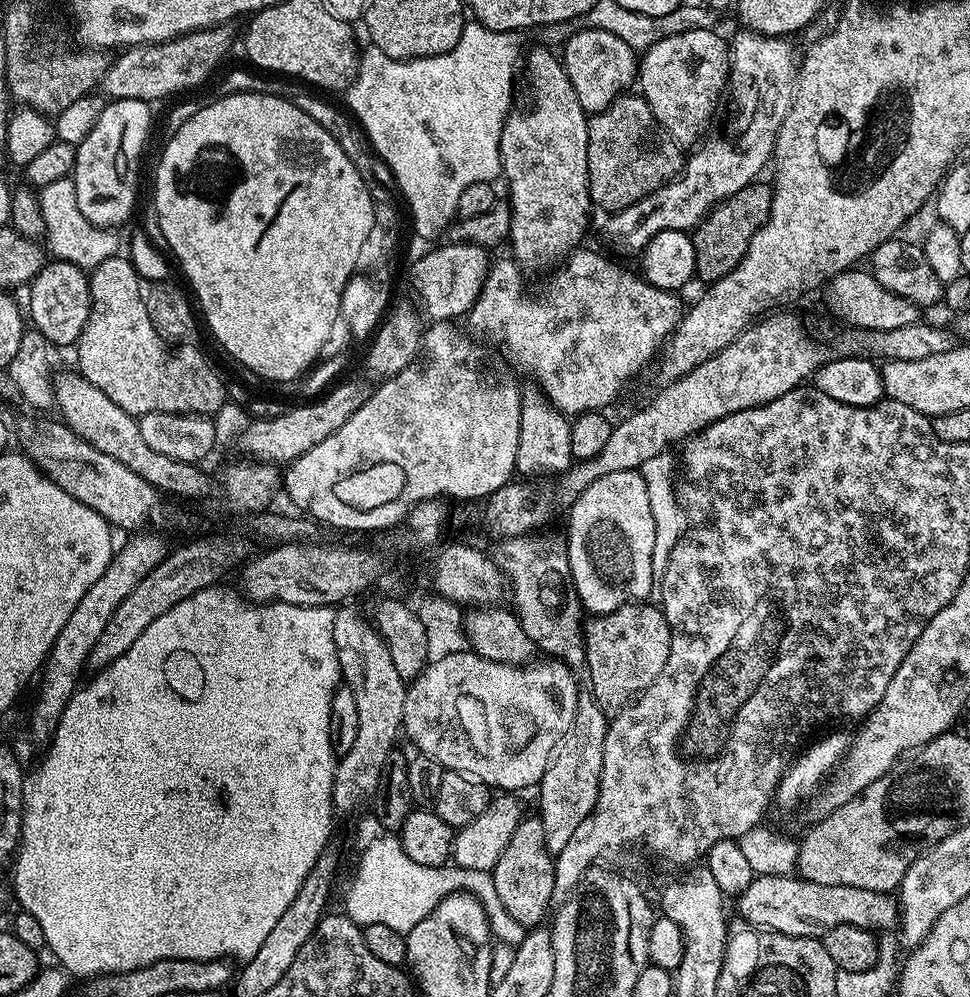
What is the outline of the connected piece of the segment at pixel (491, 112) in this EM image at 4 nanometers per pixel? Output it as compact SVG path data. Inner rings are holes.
M475 22L465 23L459 42L446 54L423 56L417 60L395 60L375 46L360 56L356 77L345 94L349 111L360 124L369 145L388 164L402 195L408 199L412 224L428 242L441 239L440 234L457 219L458 198L474 182L492 182L501 175L500 131L514 107L512 79L516 76L516 59L521 59L520 32L495 32Z

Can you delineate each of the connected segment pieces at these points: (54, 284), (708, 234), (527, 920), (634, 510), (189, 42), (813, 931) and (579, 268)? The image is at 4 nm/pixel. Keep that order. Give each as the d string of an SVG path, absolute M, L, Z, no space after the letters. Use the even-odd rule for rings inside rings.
M55 258L49 259L26 288L26 312L30 317L31 327L41 332L55 346L75 345L90 318L92 299L89 279L89 273L77 264Z
M753 182L748 184L738 194L726 198L722 203L709 211L708 215L696 225L691 233L696 259L697 277L704 282L721 280L730 274L742 262L746 250L750 246L750 238L764 225L770 212L772 190L767 183Z
M539 815L521 819L520 825L510 834L510 842L506 842L506 850L492 867L494 890L498 890L498 898L502 898L502 906L522 922L525 930L531 930L545 923L544 915L548 907L554 904L554 874L556 861L553 853L546 846L546 830L542 830Z
M640 470L602 474L573 502L567 516L569 526L580 535L580 545L568 548L568 562L571 579L576 579L574 592L585 613L605 616L627 604L647 601L651 592L653 595L654 519Z
M224 26L203 28L167 40L164 44L142 44L121 51L117 55L120 57L109 63L106 74L100 79L99 91L109 101L134 98L149 102L164 100L175 92L191 93L188 92L191 88L207 82L208 75L219 66L220 59L227 54L228 30Z
M799 875L756 876L746 890L734 900L745 925L765 932L787 936L823 938L834 926L849 924L869 930L897 927L900 905L895 895L874 890L858 890L854 886L822 886Z
M587 246L568 253L566 259L544 288L535 292L524 281L525 273L515 259L491 261L488 277L480 296L466 315L467 331L481 341L501 344L513 369L521 368L540 383L543 395L552 407L569 418L583 412L604 410L648 363L657 359L664 341L676 328L682 315L680 296L663 292L661 288L645 282L639 275L631 276L604 256L591 252Z

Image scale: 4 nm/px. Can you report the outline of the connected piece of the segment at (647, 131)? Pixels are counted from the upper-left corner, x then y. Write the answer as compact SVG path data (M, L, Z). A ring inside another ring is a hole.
M625 94L617 97L609 108L589 115L588 118L588 185L593 205L597 209L605 208L605 213L608 214L620 212L626 206L646 198L646 194L669 184L680 175L680 170L684 167L686 156L680 152L683 152L681 145L664 131L643 96Z

